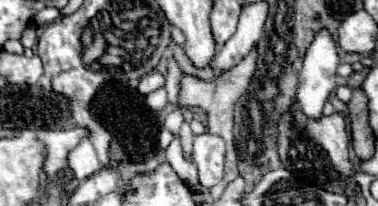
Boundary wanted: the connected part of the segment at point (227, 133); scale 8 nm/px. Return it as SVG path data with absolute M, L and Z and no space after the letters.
M257 45L241 61L241 65L237 65L237 69L233 69L233 73L225 73L225 77L215 77L211 81L199 81L199 79L189 77L189 75L181 77L179 105L181 107L201 107L203 111L207 111L209 113L209 133L211 135L219 135L225 141L225 147L227 147L227 151L225 151L225 177L223 177L225 185L239 177L239 171L237 171L237 149L235 149L235 141L233 141L233 109L235 109L237 99L251 85L255 69L257 69Z

